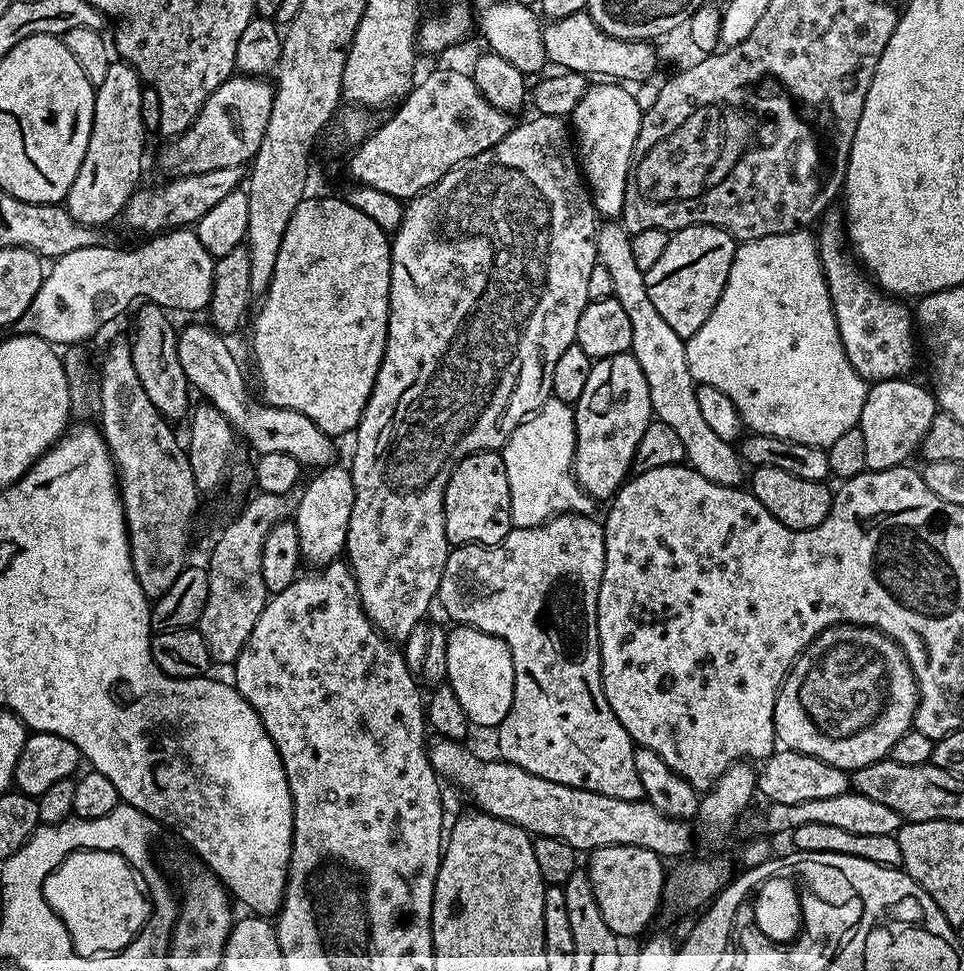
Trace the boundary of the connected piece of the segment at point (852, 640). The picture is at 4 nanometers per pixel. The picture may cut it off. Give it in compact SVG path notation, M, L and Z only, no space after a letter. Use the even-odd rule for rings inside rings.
M835 624L834 627L827 628L815 641L814 647L803 652L796 659L796 665L788 671L774 706L776 738L781 745L787 746L791 751L813 756L822 762L834 765L835 768L855 770L873 764L876 760L885 759L891 753L894 742L898 742L898 738L902 738L902 734L906 734L912 728L912 719L916 713L919 697L920 693L916 691L916 676L912 673L908 659L895 640L891 640L885 632L880 632L877 628L866 628L863 624Z

